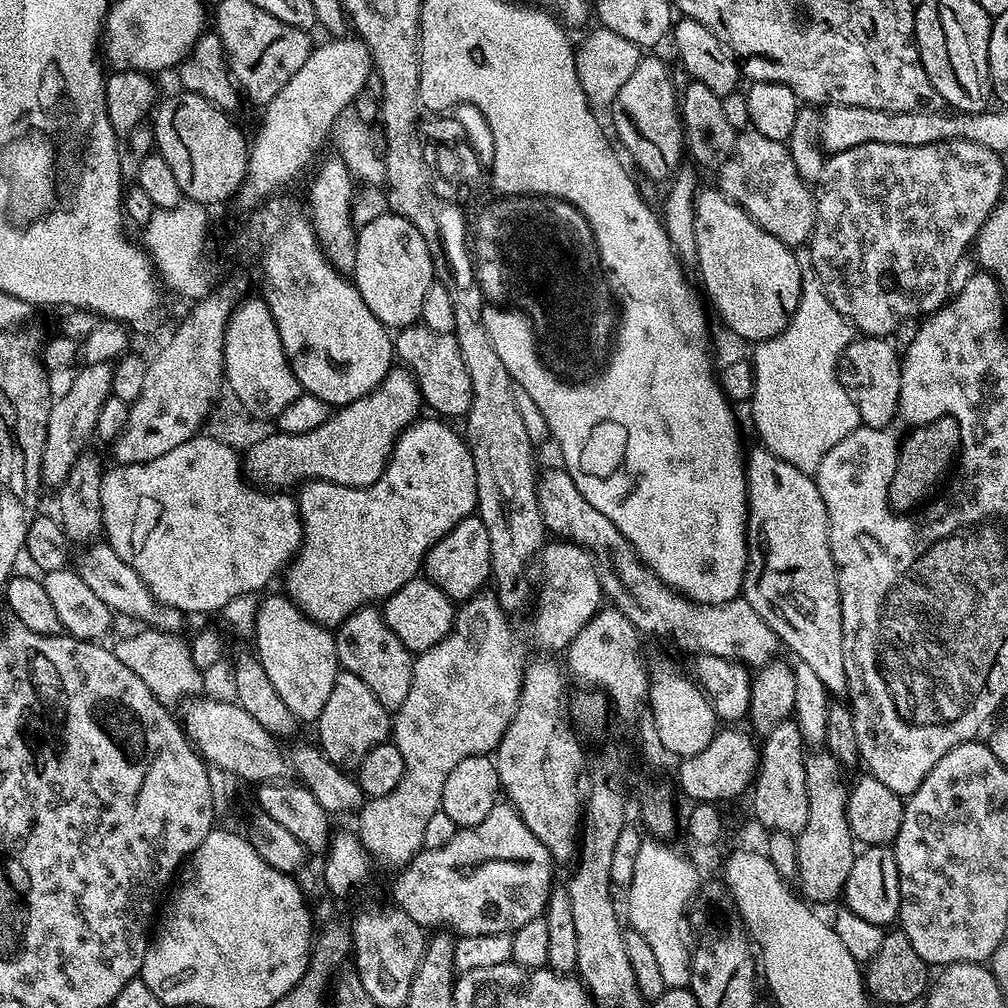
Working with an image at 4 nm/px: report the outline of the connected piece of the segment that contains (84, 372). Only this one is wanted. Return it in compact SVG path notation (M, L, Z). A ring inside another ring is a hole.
M87 364L72 380L72 385L64 393L57 395L52 402L50 422L46 422L46 446L42 450L41 481L52 490L59 489L64 483L70 466L79 456L85 455L88 439L96 434L98 410L112 395L112 364Z

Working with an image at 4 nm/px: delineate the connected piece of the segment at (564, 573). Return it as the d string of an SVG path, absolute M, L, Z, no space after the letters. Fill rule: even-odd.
M571 542L545 543L538 557L538 568L540 564L540 584L538 580L538 591L534 596L536 617L528 624L528 636L544 651L541 653L563 653L572 645L574 638L578 638L578 634L586 626L586 622L590 622L590 618L600 611L602 607L602 589L600 586L602 572L598 564L598 569L596 569L595 563L597 564L597 561L594 559L593 553L589 552L586 548L581 548L577 544Z

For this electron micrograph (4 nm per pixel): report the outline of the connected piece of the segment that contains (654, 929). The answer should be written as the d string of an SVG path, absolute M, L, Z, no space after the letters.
M660 838L641 839L638 858L634 862L634 878L630 878L628 920L631 931L642 934L658 961L665 988L686 988L692 982L692 952L684 941L686 917L698 891L696 868Z

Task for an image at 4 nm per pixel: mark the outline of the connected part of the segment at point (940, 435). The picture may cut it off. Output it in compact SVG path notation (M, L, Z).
M943 416L929 424L913 427L909 432L912 433L908 437L905 435L900 445L894 478L888 491L889 504L900 514L919 509L945 483L960 451L960 426L953 416Z

